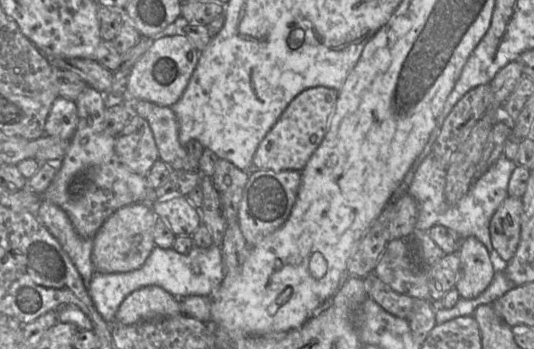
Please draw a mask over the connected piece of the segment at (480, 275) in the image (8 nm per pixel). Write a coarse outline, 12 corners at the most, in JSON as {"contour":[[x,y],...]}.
{"contour":[[476,237],[460,240],[461,298],[473,299],[493,280],[486,246]]}

